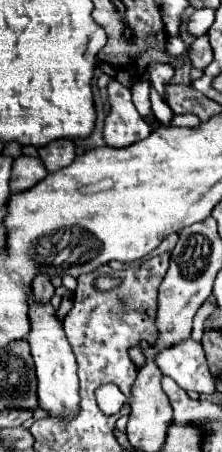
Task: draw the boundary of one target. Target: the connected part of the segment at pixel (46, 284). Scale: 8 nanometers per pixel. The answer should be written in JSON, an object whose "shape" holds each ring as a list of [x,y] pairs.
{"shape":[[[39,274],[39,276],[33,280],[33,290],[31,290],[31,294],[33,294],[33,300],[35,300],[37,304],[49,304],[51,298],[53,298],[53,294],[55,294],[55,288],[53,288],[49,276]]]}

